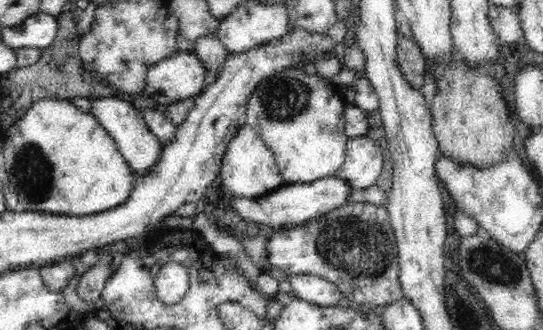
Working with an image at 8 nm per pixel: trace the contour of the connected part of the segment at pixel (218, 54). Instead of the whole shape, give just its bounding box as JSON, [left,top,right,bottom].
[194,35,227,90]

